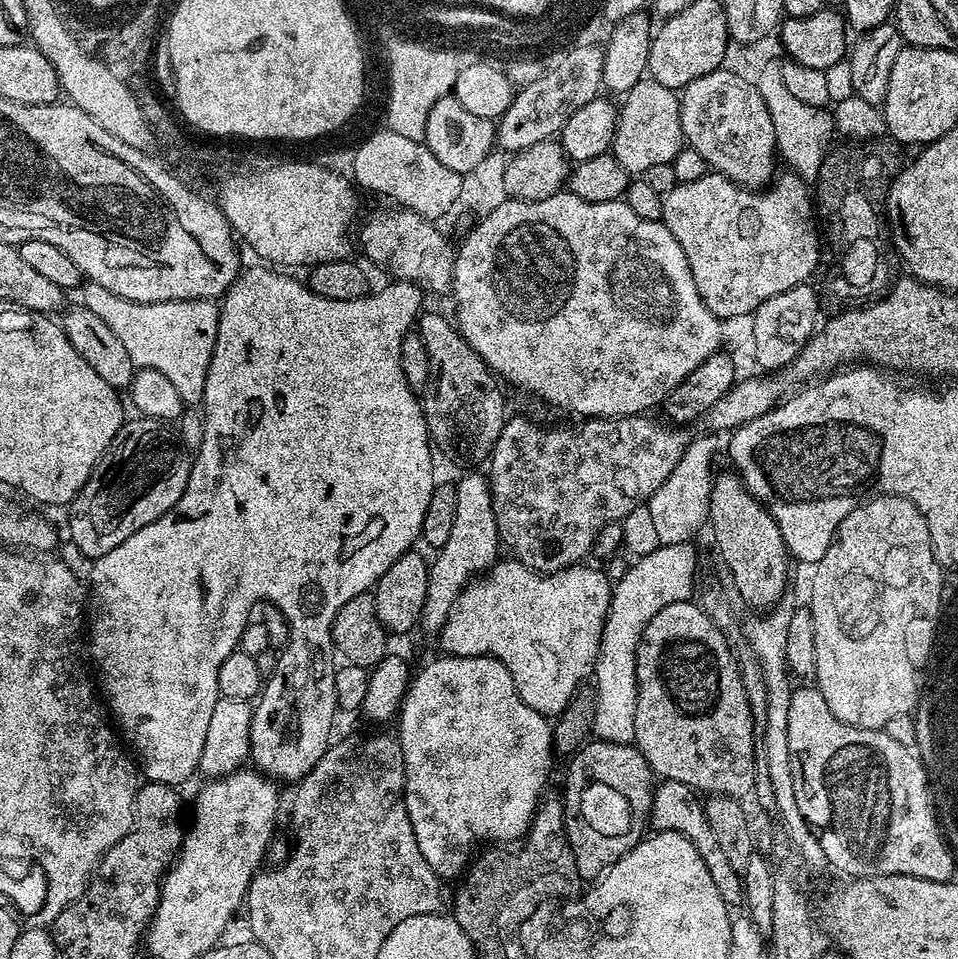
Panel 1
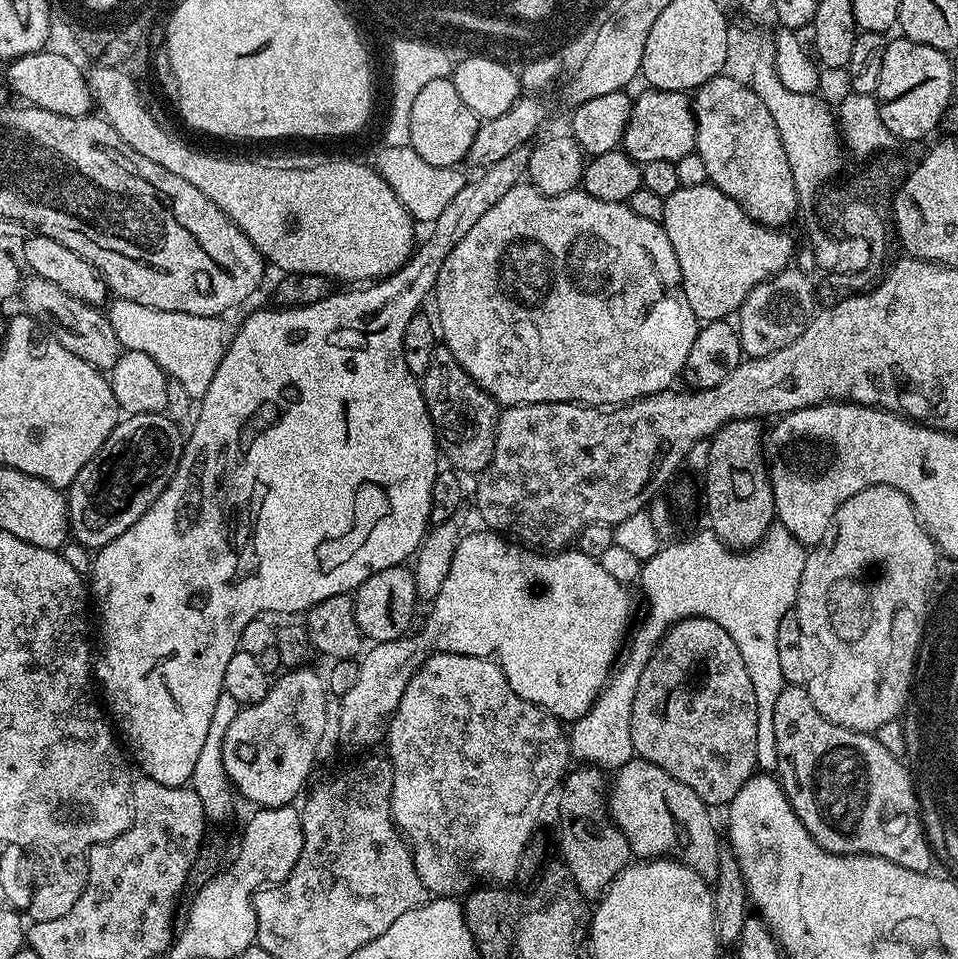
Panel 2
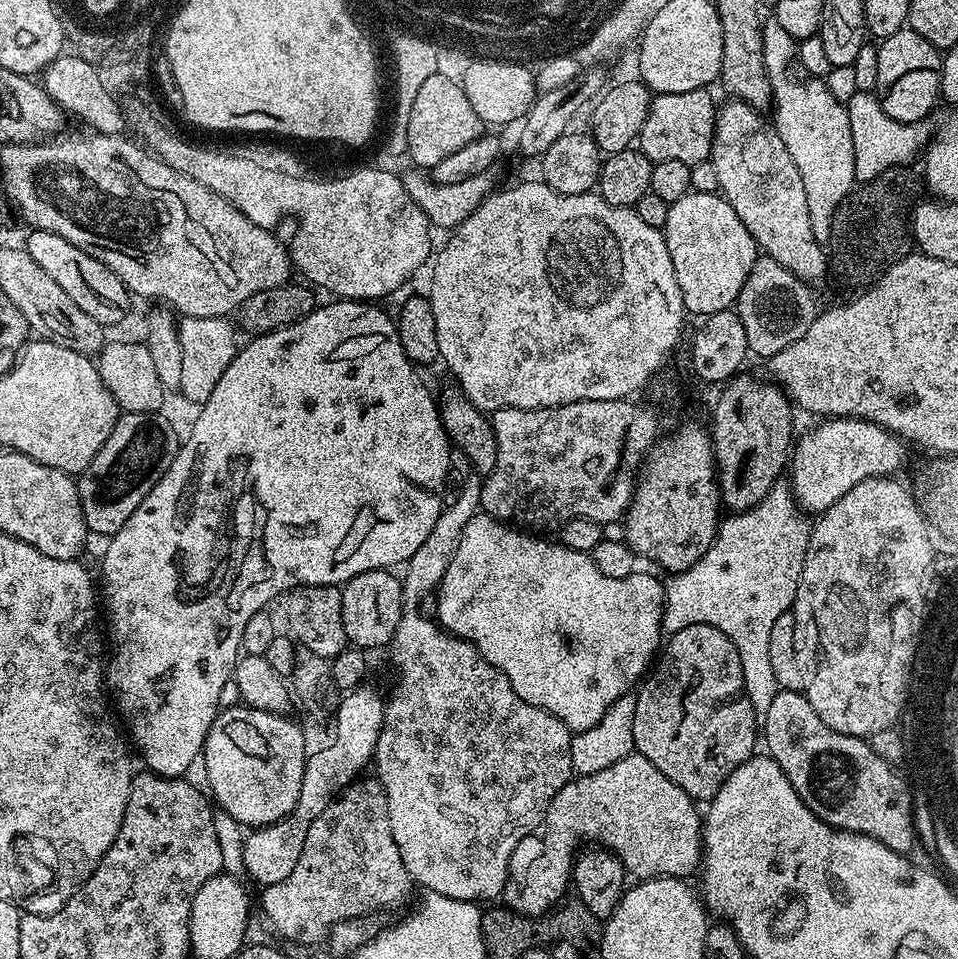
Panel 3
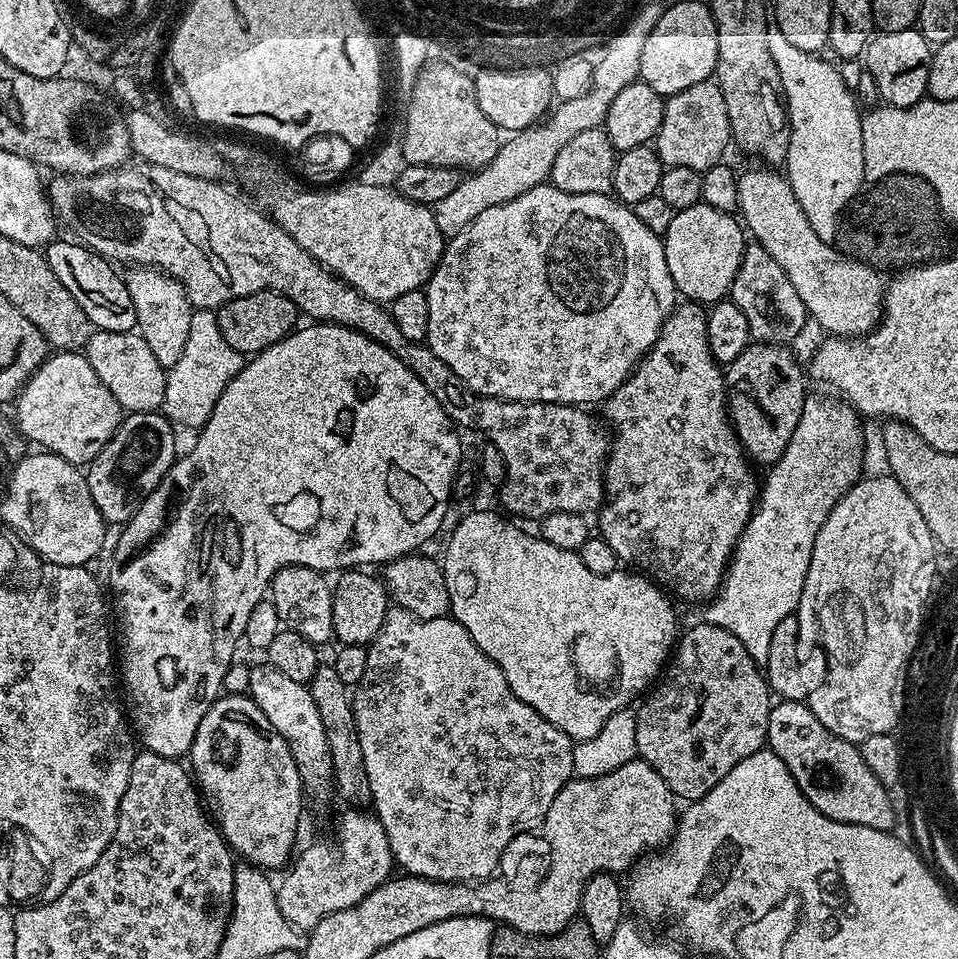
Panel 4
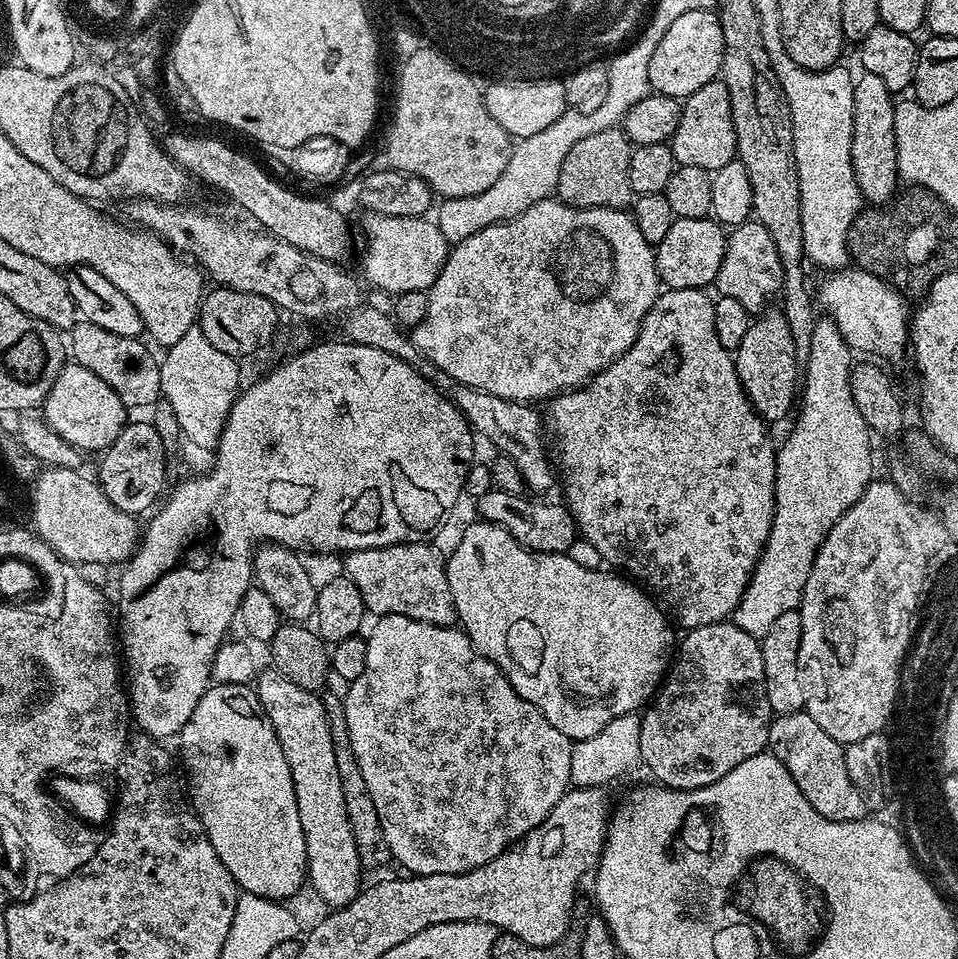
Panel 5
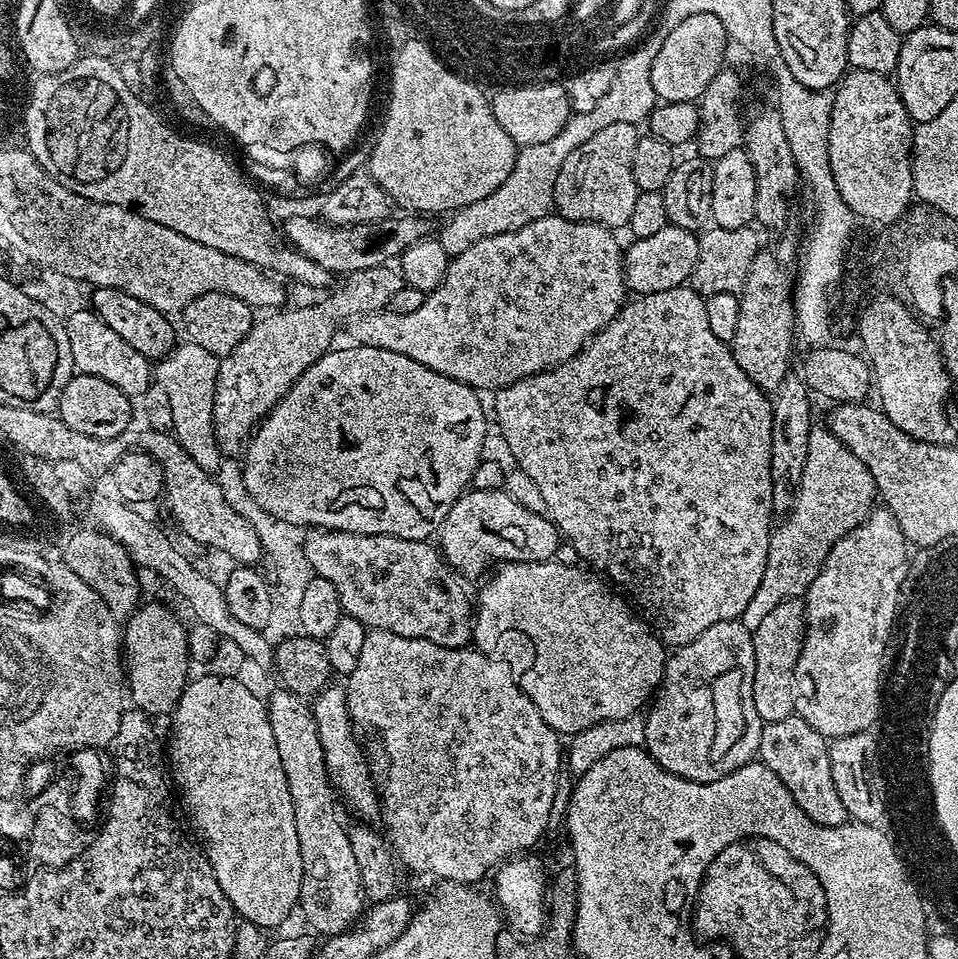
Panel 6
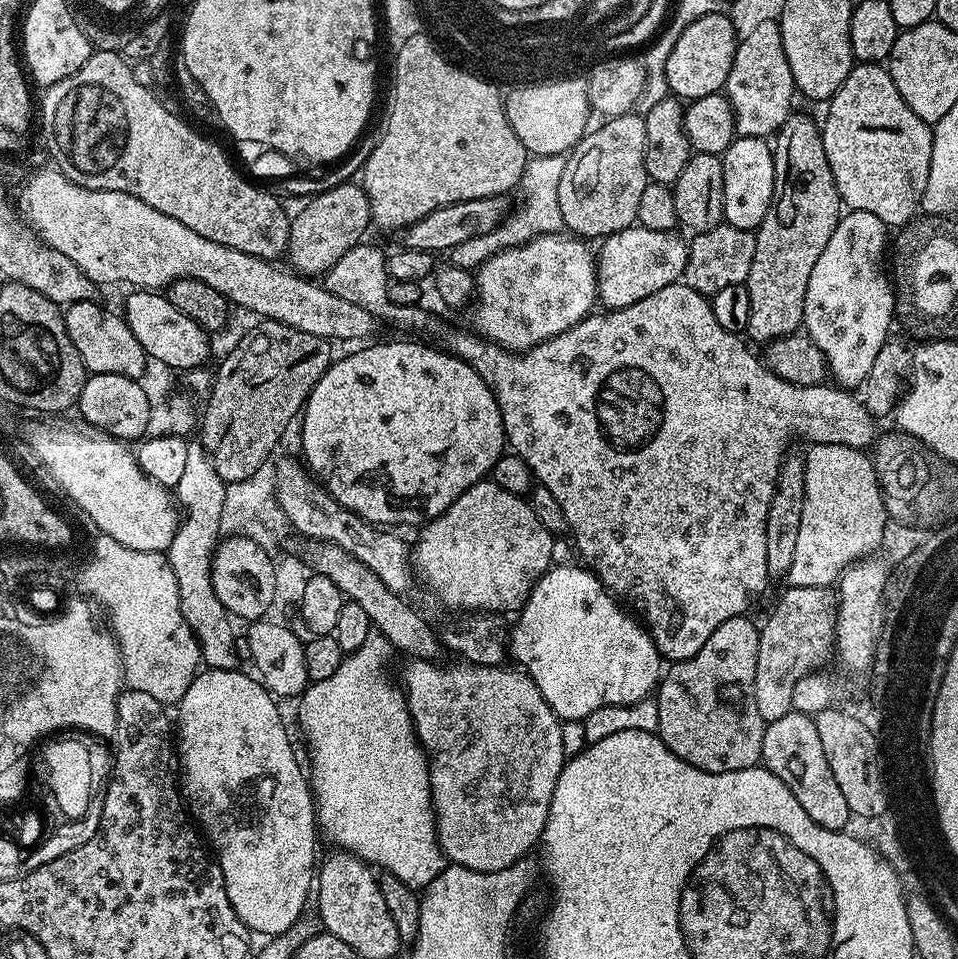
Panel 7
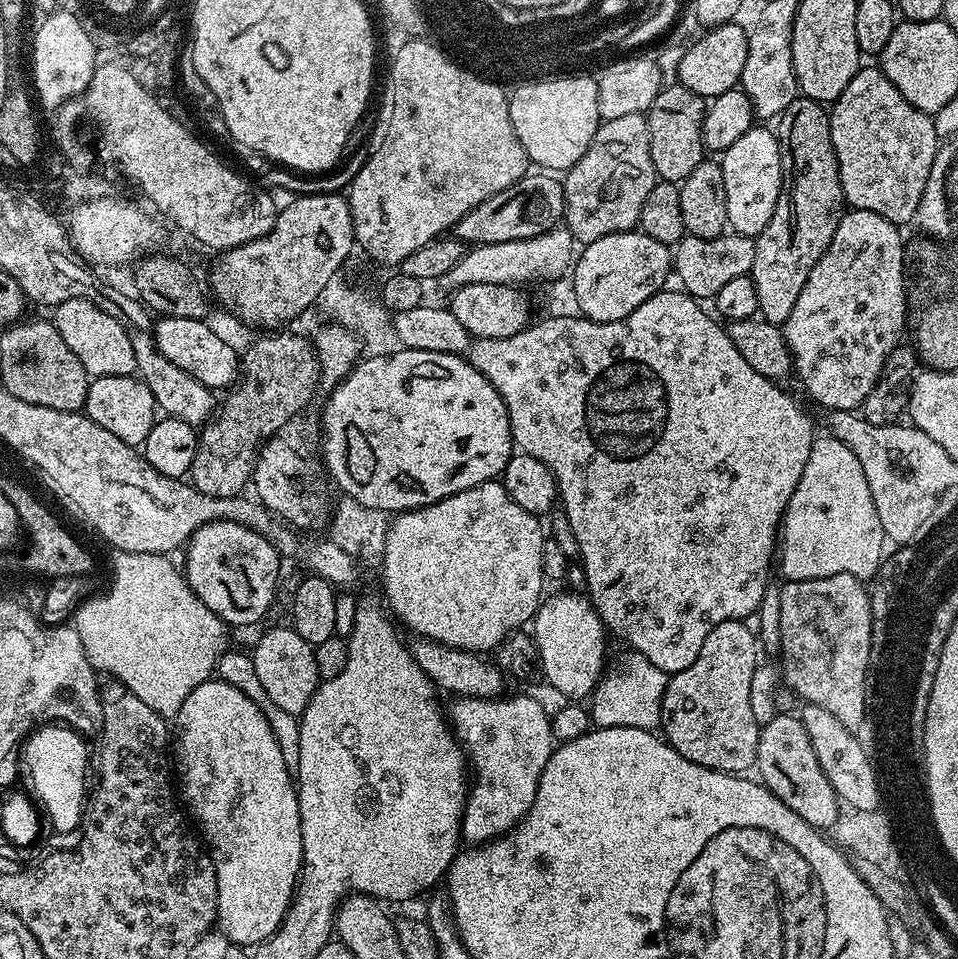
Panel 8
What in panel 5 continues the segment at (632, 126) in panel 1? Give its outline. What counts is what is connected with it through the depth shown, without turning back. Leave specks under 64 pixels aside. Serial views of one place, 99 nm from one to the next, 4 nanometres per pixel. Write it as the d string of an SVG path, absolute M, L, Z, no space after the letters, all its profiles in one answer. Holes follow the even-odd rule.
M720 78L706 82L702 90L683 97L678 126L670 147L679 166L698 166L714 173L737 159L735 126L732 125L730 94Z

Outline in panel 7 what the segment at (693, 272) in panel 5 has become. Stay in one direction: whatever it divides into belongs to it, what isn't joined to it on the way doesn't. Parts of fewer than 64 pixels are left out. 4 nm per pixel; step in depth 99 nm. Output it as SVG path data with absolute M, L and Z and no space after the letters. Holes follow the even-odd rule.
M633 226L615 232L613 236L603 237L604 244L598 248L598 259L596 261L596 291L598 300L605 309L613 308L629 308L634 306L634 302L642 302L642 298L646 298L650 294L654 294L657 290L662 290L662 286L670 286L677 283L683 277L686 270L686 258L688 257L689 241L683 240L679 236L679 231L673 230L646 230L639 226Z

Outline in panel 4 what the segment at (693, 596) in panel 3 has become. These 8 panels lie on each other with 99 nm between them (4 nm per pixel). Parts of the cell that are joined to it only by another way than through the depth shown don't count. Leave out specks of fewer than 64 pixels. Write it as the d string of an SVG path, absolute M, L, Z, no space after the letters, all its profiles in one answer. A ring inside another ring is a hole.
M809 395L805 399L802 406L802 418L798 418L798 426L794 426L794 438L790 438L782 458L778 458L778 462L767 469L768 477L765 480L763 477L762 487L758 492L758 506L752 509L752 517L746 522L746 526L736 543L736 549L732 551L728 570L724 574L724 580L720 583L720 591L702 608L704 611L703 623L713 624L722 630L730 630L730 634L734 634L734 638L738 638L738 642L742 642L742 646L746 646L746 654L750 654L750 658L754 658L754 662L761 666L767 665L770 654L770 637L778 627L778 622L782 622L782 618L793 615L799 605L799 599L802 597L802 586L806 582L806 570L810 570L810 554L814 550L814 538L818 538L818 530L822 530L822 522L826 522L830 510L837 504L840 497L862 476L862 472L860 472L860 455L864 452L864 432L860 429L862 417L851 404L846 404L843 400L833 398L831 395L828 396Z

